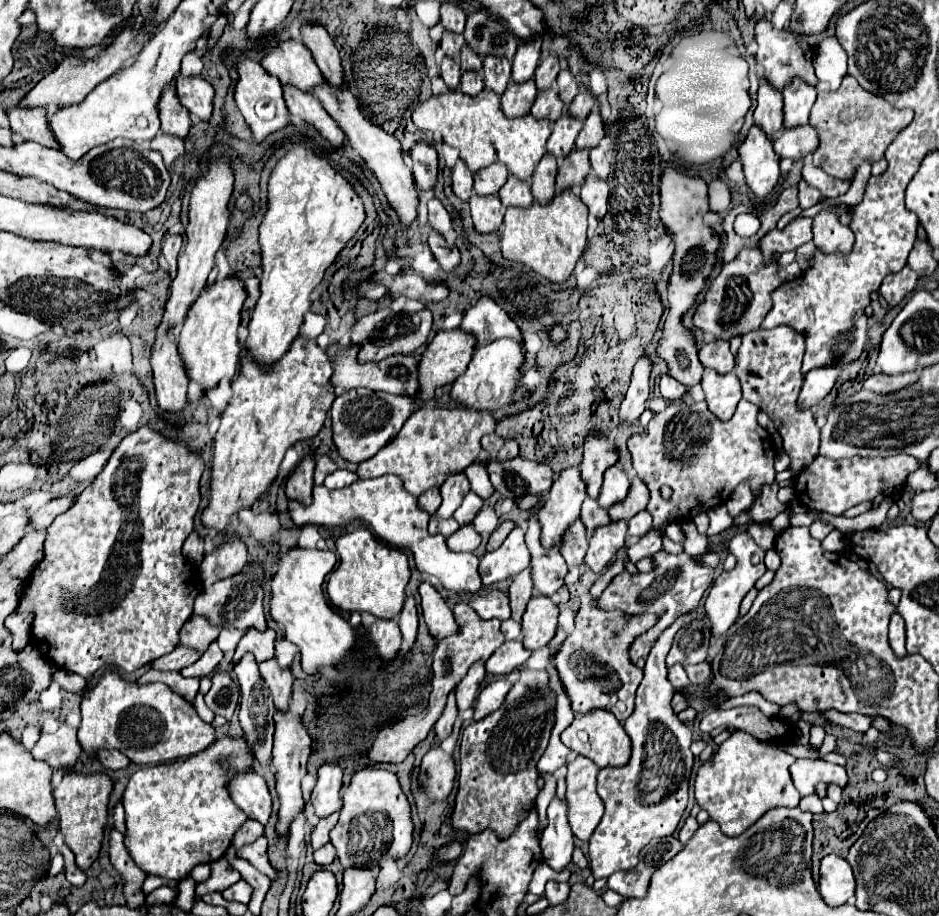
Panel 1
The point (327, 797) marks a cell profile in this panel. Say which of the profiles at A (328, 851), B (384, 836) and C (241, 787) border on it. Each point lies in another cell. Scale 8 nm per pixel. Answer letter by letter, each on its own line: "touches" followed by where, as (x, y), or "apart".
A: apart
B: touches (341, 805)
C: apart

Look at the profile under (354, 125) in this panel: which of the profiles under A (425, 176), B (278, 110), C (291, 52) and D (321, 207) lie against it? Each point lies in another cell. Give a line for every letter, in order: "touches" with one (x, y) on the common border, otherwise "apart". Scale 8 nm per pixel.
A: touches (414, 180)
B: apart
C: touches (318, 86)
D: apart

